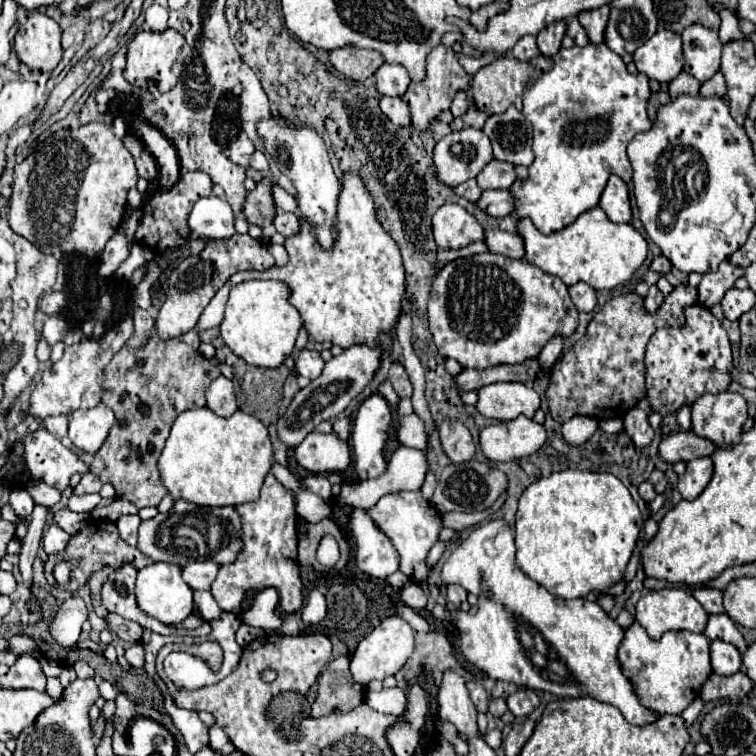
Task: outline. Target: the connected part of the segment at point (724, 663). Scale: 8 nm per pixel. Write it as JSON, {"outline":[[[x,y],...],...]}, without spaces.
{"outline":[[[714,640],[710,644],[712,652],[712,668],[720,676],[732,676],[742,668],[742,656],[734,644]]]}

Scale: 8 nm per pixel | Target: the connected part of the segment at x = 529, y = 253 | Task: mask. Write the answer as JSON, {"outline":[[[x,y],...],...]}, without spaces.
{"outline":[[[600,206],[580,214],[568,228],[562,228],[556,234],[540,234],[528,218],[518,222],[518,232],[524,240],[526,262],[558,276],[568,286],[584,280],[594,290],[614,288],[628,282],[648,256],[646,238],[632,224],[610,222]]]}

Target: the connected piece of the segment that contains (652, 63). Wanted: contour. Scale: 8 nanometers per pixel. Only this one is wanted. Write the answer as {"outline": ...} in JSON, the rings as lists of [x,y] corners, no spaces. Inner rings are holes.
{"outline":[[[668,30],[656,32],[634,52],[634,64],[648,78],[670,84],[684,66],[680,34]]]}

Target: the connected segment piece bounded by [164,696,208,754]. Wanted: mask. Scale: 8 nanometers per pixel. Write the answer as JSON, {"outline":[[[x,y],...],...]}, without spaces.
{"outline":[[[164,696],[164,710],[184,736],[184,742],[192,754],[196,754],[202,746],[208,746],[208,728],[198,718],[198,712],[176,708],[170,696]]]}

